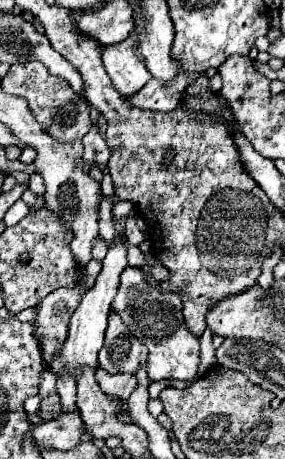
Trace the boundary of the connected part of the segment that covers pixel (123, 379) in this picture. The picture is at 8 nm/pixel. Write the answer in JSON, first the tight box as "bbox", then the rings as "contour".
{"bbox":[97,368,137,400],"contour":[[[97,368],[97,382],[101,390],[109,396],[117,396],[121,400],[127,400],[131,392],[137,388],[137,378],[135,374],[109,374],[101,368]]]}

